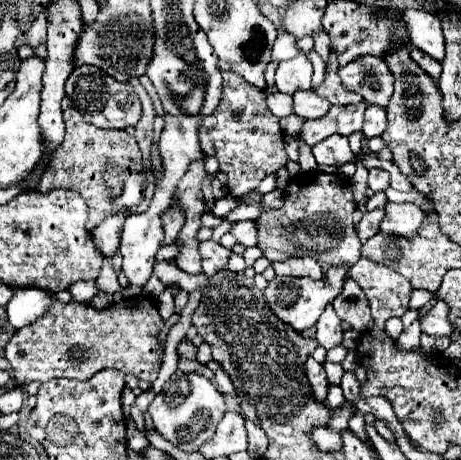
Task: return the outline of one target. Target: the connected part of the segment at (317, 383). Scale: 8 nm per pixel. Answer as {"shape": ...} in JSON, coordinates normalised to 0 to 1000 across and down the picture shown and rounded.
{"shape":[[[670,774],[666,787],[662,787],[662,809],[666,809],[666,826],[675,835],[675,848],[679,848],[683,870],[701,874],[705,861],[709,861],[709,817],[705,817],[701,796]]]}

